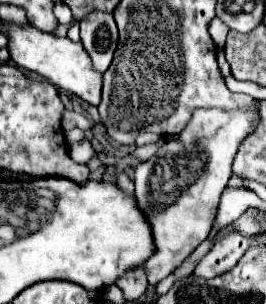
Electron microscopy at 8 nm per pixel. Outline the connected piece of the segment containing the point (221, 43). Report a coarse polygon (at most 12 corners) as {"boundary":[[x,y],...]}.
{"boundary":[[213,19],[209,33],[219,49],[225,47],[229,29],[221,19]]}

